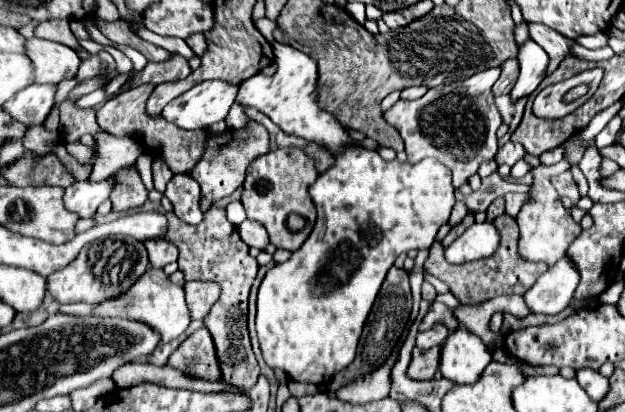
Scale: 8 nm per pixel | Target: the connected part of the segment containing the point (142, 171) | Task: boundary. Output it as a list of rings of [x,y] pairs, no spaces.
[[[145,152],[139,156],[135,163],[136,170],[138,170],[138,174],[140,174],[140,178],[142,178],[142,182],[144,182],[144,186],[146,186],[146,190],[148,190],[148,192],[154,188],[154,184],[152,184],[151,169],[153,158],[153,154]]]

